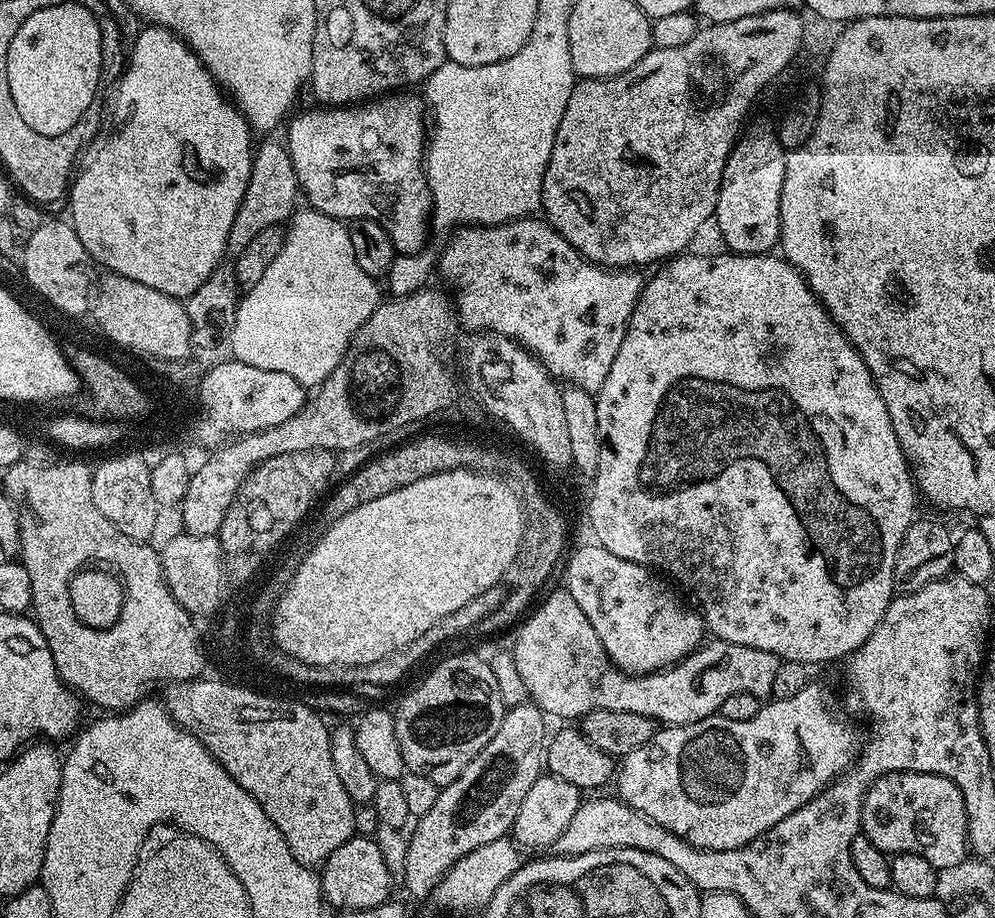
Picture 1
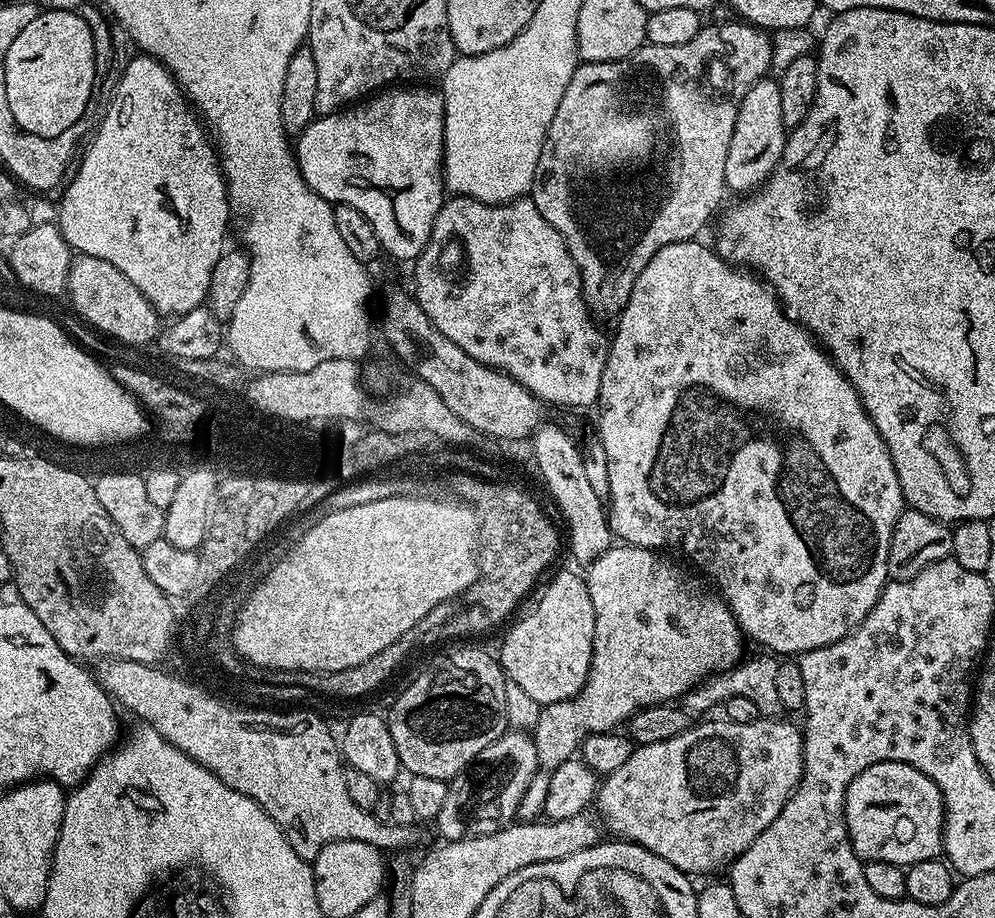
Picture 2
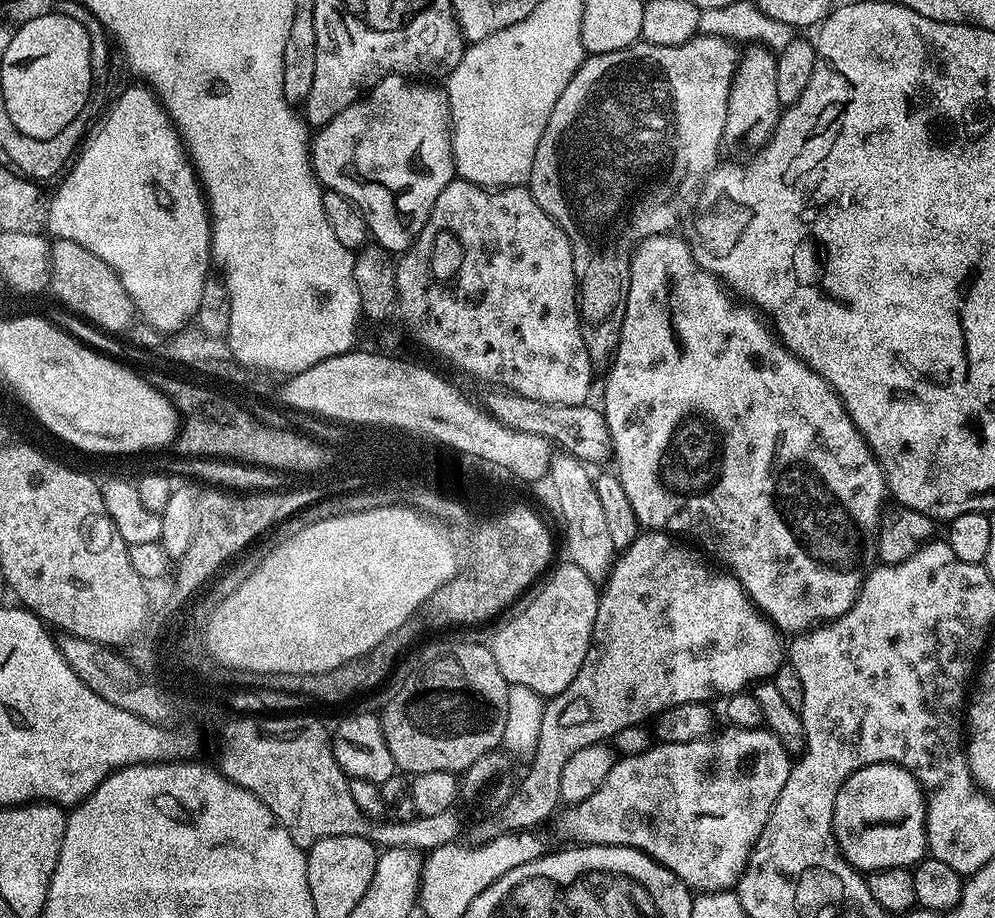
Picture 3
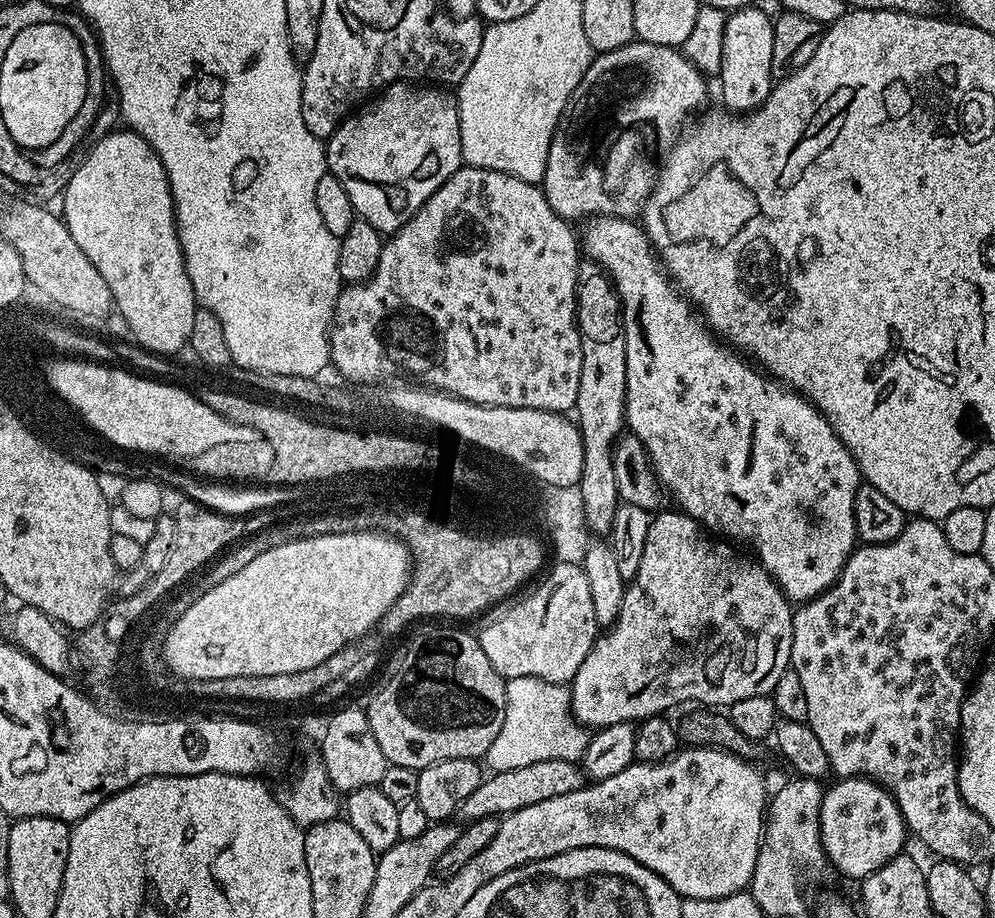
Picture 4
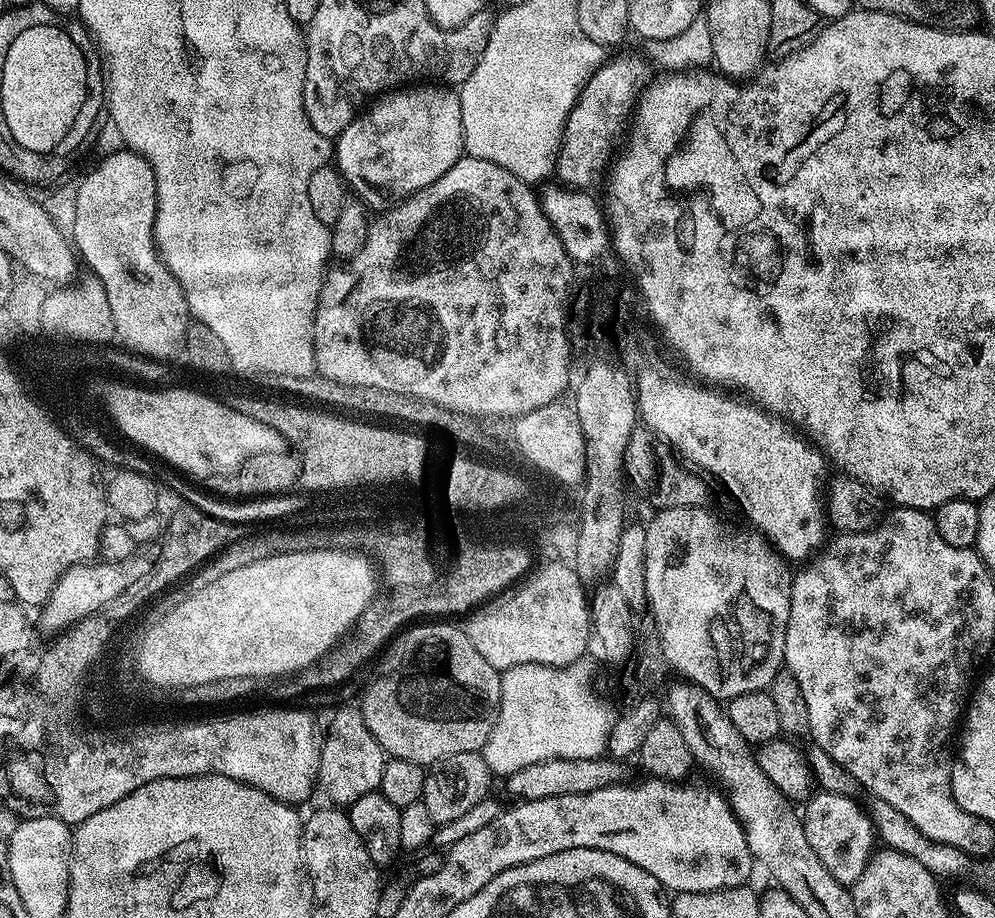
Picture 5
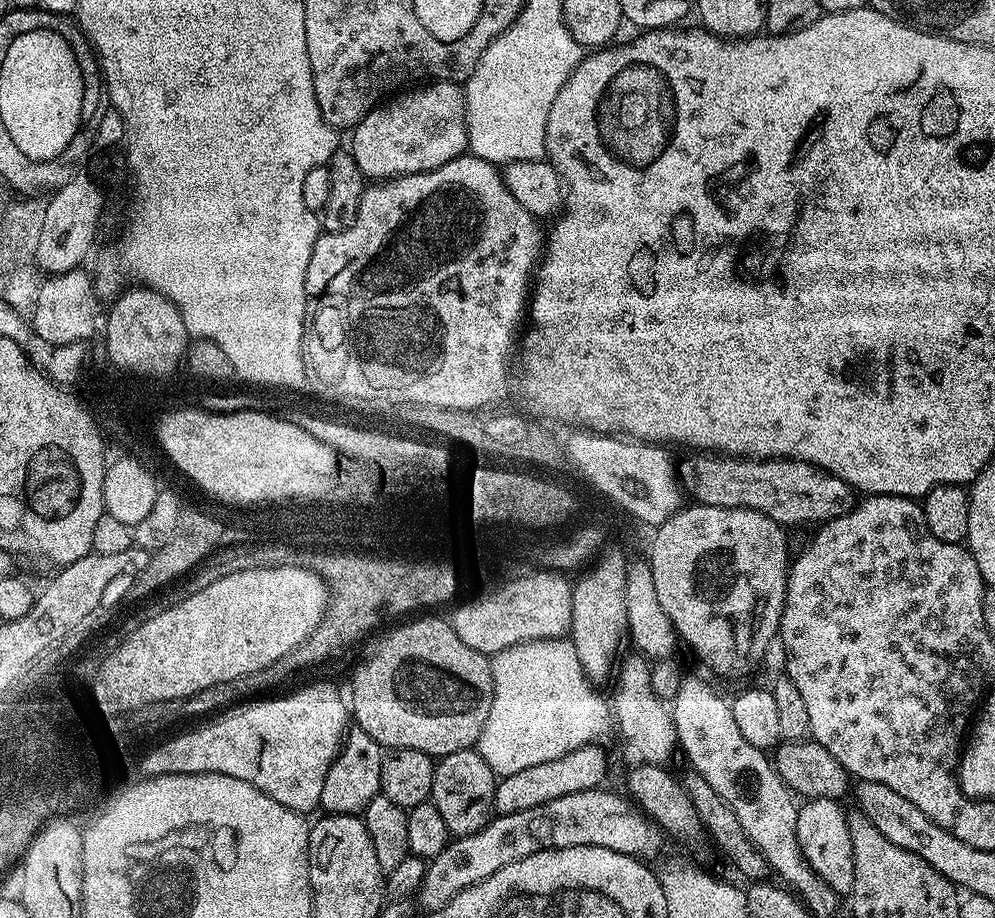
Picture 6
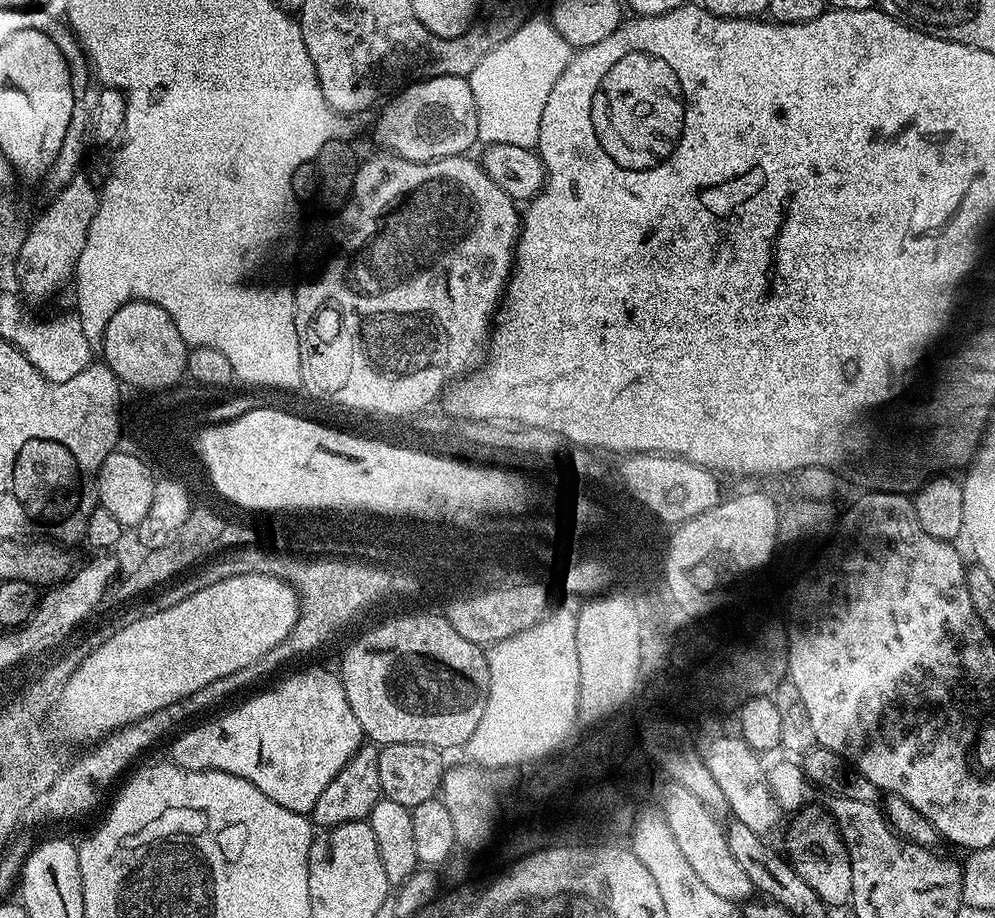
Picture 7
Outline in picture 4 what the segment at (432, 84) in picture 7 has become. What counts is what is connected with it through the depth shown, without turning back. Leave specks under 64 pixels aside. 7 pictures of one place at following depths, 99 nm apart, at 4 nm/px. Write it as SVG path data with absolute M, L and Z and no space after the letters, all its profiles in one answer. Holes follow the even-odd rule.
M397 82L395 84L389 84L375 97L377 100L373 102L372 108L366 109L365 112L357 111L355 114L349 115L332 131L331 136L327 137L328 172L334 178L338 178L338 182L342 182L342 186L346 186L346 194L350 194L350 202L354 206L357 217L370 222L370 226L377 228L381 234L391 234L401 228L432 197L434 190L438 190L438 186L442 186L442 182L449 180L462 167L460 106L455 95L447 96L444 92L447 91L443 87L425 86L420 82Z

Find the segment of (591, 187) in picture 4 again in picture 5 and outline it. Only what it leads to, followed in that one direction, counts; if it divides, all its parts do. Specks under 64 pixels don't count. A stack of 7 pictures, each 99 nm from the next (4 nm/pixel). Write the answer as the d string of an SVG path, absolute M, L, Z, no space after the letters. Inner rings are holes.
M609 59L580 92L580 99L570 110L564 127L564 141L560 147L560 156L556 160L555 175L565 185L577 190L587 189L588 183L600 172L600 167L609 159L612 150L612 136L620 132L628 111L632 108L632 99L637 99L636 83L640 72L628 60Z

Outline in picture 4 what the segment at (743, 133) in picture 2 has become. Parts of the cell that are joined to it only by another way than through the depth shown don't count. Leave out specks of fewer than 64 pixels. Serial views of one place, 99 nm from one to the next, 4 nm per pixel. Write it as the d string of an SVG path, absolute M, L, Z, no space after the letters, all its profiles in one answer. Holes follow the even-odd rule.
M749 6L737 8L725 19L724 33L722 34L722 58L720 59L720 96L724 99L723 107L737 114L755 112L766 102L766 98L772 93L774 73L772 71L772 59L774 58L774 20L767 16L760 8Z

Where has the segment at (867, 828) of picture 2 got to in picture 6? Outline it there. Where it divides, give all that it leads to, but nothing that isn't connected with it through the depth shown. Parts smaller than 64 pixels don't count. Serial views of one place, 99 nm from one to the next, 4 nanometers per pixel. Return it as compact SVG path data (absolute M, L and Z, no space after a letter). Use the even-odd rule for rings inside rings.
M809 800L799 805L798 814L798 844L806 862L834 890L841 898L851 897L854 886L854 850L850 826L848 825L849 813L840 809L841 805L834 800Z

